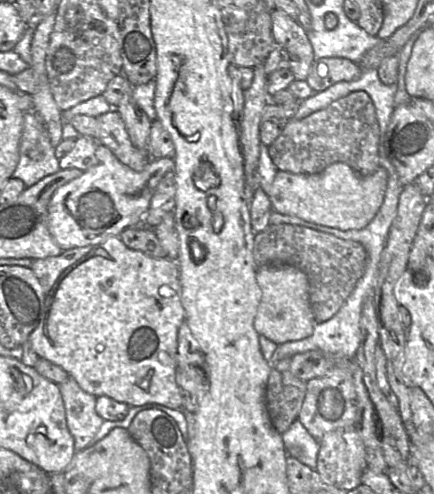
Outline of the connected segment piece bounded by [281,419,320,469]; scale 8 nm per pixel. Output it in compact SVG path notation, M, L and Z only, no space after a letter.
M296 419L281 436L288 456L316 469L320 442L310 435L299 419Z

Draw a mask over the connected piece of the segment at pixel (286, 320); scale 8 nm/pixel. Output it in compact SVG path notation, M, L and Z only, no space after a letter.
M288 264L264 265L258 267L256 281L262 296L253 326L259 335L276 344L284 344L302 340L313 333L316 322L309 301L309 282L304 272Z

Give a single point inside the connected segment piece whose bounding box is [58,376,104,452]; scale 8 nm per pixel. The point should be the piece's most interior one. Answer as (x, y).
(83, 422)

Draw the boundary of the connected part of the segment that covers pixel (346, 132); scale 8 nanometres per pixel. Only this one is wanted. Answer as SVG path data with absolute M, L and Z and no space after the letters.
M352 92L302 120L286 122L278 138L268 147L278 171L314 175L335 163L345 163L363 176L379 167L381 141L375 107L365 92Z

